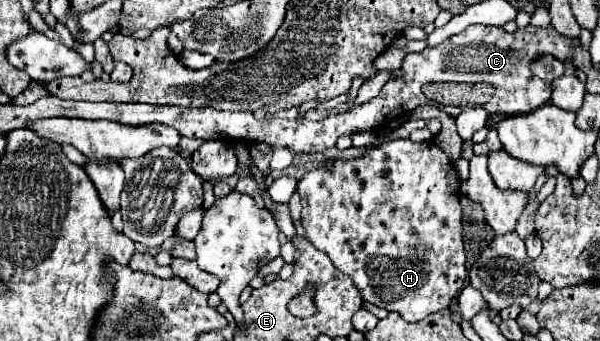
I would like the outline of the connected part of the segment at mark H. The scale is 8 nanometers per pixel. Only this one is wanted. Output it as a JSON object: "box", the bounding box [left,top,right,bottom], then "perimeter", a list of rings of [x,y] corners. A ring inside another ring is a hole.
{"box":[298,139,466,321],"perimeter":[[[394,139],[390,143],[382,143],[378,147],[368,149],[362,157],[356,159],[336,159],[332,169],[318,167],[308,171],[300,183],[298,183],[298,193],[302,197],[302,227],[306,229],[306,239],[326,253],[334,267],[340,269],[342,273],[350,275],[354,285],[358,287],[360,295],[364,301],[374,303],[376,307],[382,307],[386,311],[398,313],[404,321],[418,321],[430,315],[432,311],[440,311],[452,303],[456,293],[462,289],[464,279],[466,279],[466,255],[464,255],[464,243],[462,243],[462,209],[460,209],[460,179],[458,173],[450,161],[450,157],[434,143],[434,141],[424,141],[424,143],[414,143],[410,139]]]}

